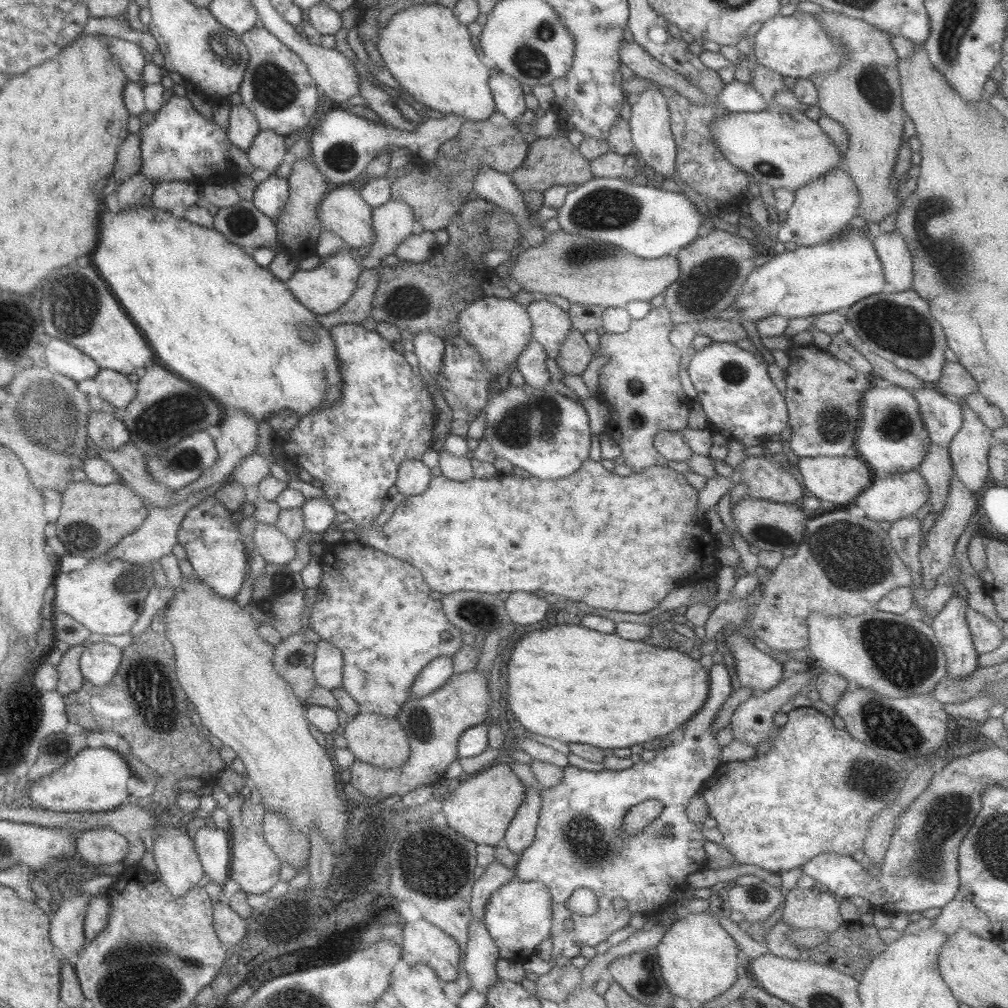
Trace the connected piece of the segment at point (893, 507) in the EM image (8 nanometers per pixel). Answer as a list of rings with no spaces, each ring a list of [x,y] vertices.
[[[916,469],[902,473],[888,473],[884,478],[874,477],[873,483],[863,490],[854,500],[854,504],[866,512],[866,517],[890,523],[898,519],[909,518],[916,514],[929,501],[930,487],[920,471]]]

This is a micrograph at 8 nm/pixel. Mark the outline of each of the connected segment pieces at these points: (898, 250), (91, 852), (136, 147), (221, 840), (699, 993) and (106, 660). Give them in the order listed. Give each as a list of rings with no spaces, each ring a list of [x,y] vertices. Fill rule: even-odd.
[[[896,230],[882,234],[875,232],[872,242],[882,262],[886,283],[893,287],[893,292],[912,289],[914,280],[912,252],[902,234]]]
[[[96,828],[74,833],[77,852],[88,865],[118,864],[130,852],[128,840],[110,828]]]
[[[129,132],[129,136],[120,144],[113,176],[117,185],[128,180],[130,176],[140,173],[142,168],[142,142],[139,135]]]
[[[216,826],[201,827],[193,838],[200,862],[202,863],[205,874],[208,874],[216,884],[224,885],[230,879],[230,866],[232,860],[231,836],[230,833]]]
[[[707,911],[702,913],[683,912],[676,922],[664,934],[657,944],[658,962],[660,962],[664,982],[673,995],[692,1002],[695,1006],[711,1004],[713,998],[724,994],[738,978],[738,946],[732,936],[720,925],[718,918]]]
[[[102,641],[85,647],[79,660],[79,667],[83,680],[102,686],[114,678],[121,662],[122,649]]]

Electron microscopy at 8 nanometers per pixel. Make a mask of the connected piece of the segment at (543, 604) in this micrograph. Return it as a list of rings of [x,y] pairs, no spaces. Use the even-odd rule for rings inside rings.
[[[526,592],[510,593],[505,607],[509,618],[516,626],[540,622],[548,612],[548,602],[545,598],[538,598],[535,594]]]

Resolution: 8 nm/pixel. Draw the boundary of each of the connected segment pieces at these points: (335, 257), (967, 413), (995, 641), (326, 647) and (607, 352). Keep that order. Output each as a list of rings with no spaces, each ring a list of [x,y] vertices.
[[[343,250],[330,255],[322,265],[312,270],[296,271],[288,280],[287,285],[294,297],[317,315],[328,314],[338,310],[352,296],[358,286],[361,268],[354,259],[351,250]]]
[[[957,399],[962,407],[962,426],[960,430],[954,434],[952,442],[950,442],[949,452],[952,456],[955,473],[957,478],[968,490],[972,492],[983,492],[984,484],[990,478],[990,469],[988,464],[988,454],[993,447],[996,438],[992,436],[992,429],[984,424],[984,421],[968,406],[964,399]]]
[[[968,606],[967,622],[978,654],[996,650],[1004,642],[1003,632],[991,620]]]
[[[325,640],[316,643],[313,673],[317,685],[332,691],[343,686],[344,659],[342,651]]]
[[[665,305],[653,307],[644,318],[632,319],[630,328],[626,332],[616,334],[602,331],[599,336],[600,344],[594,350],[594,358],[610,357],[610,362],[598,371],[599,398],[610,412],[608,432],[620,445],[621,456],[634,473],[654,465],[668,467],[668,459],[664,458],[654,446],[654,437],[662,430],[685,430],[688,426],[688,414],[694,400],[686,395],[680,385],[678,372],[680,372],[680,362],[684,354],[670,342],[670,332],[674,327],[675,324]]]

